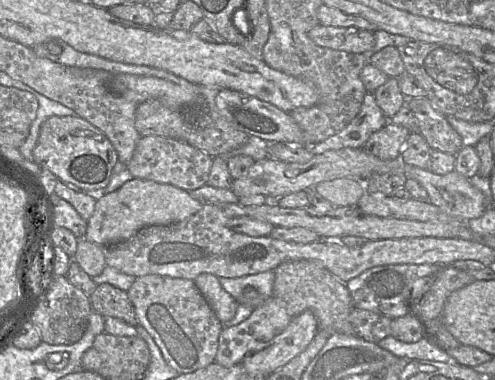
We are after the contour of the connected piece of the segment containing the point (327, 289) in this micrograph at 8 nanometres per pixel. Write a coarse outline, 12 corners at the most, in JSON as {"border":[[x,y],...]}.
{"border":[[289,260],[273,295],[291,318],[311,311],[318,329],[355,335],[346,283],[320,262]]}

